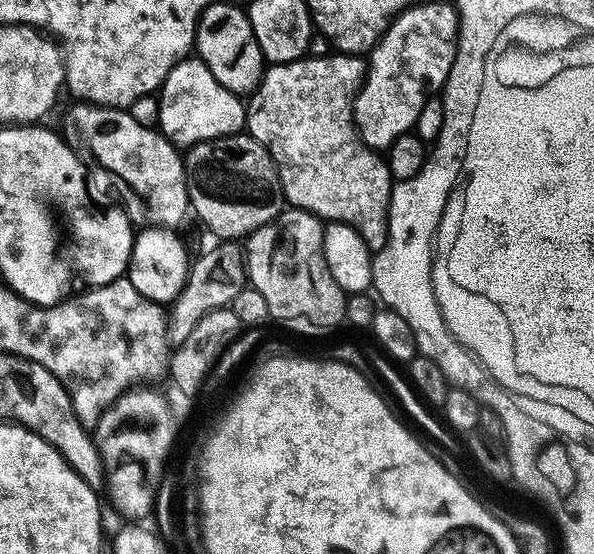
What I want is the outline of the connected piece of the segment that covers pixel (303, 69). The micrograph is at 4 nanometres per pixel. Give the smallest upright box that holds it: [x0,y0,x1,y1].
[245,53,393,253]

